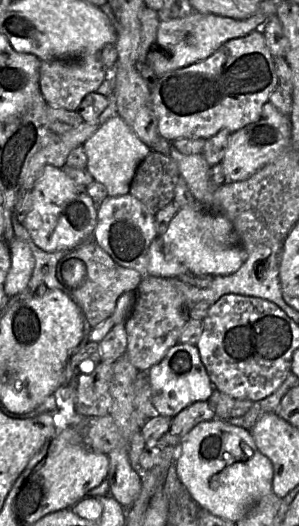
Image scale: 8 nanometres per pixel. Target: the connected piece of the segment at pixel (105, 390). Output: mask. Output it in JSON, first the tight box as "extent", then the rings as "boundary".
{"extent":[75,361,113,419],"boundary":[[[100,361],[93,372],[78,376],[75,412],[82,419],[109,415],[112,406],[110,386],[113,379],[113,363]]]}

